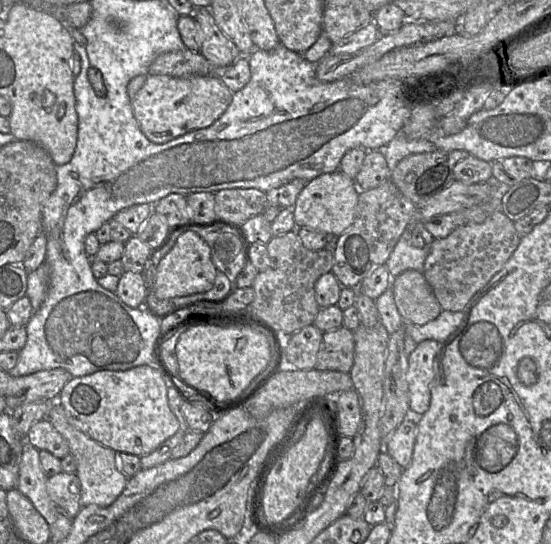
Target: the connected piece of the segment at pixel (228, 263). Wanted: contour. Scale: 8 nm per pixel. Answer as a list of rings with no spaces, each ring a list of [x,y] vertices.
[[[223,224],[206,228],[194,227],[192,231],[208,244],[214,266],[228,277],[231,288],[238,289],[236,280],[243,270],[248,256],[244,254],[243,243],[237,231]]]

